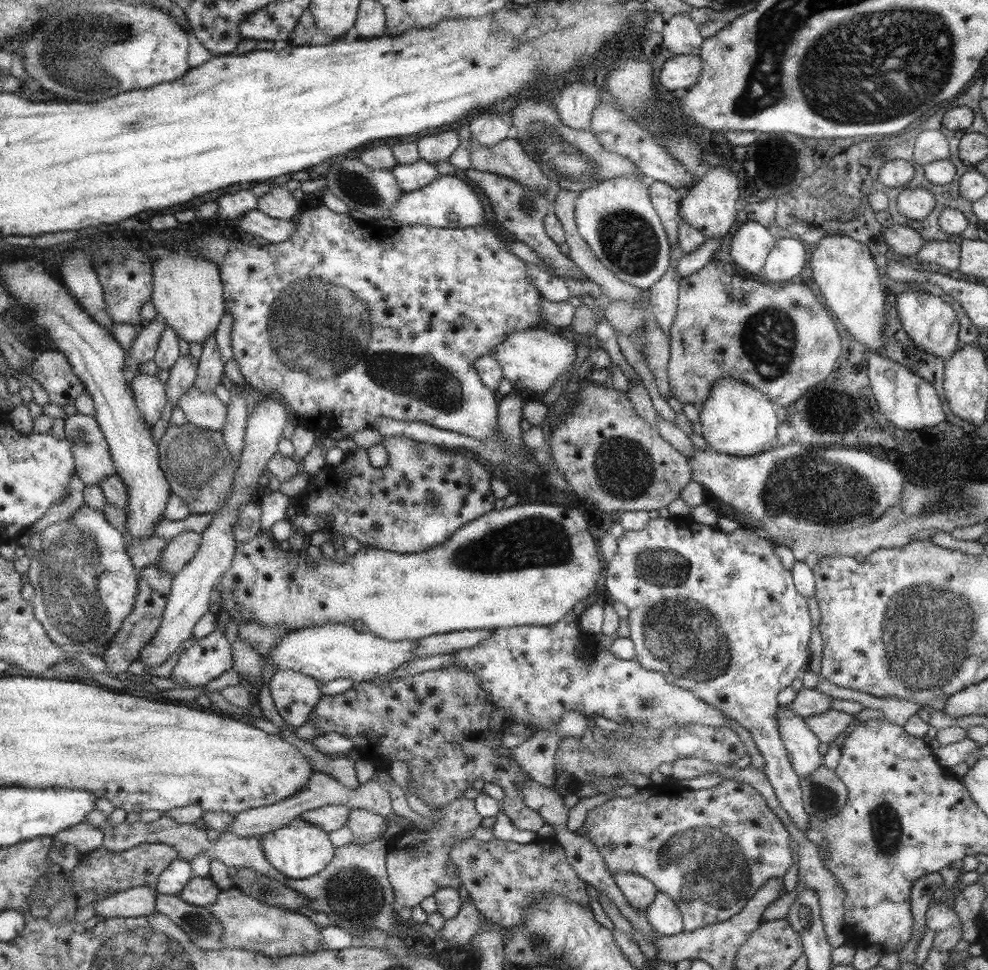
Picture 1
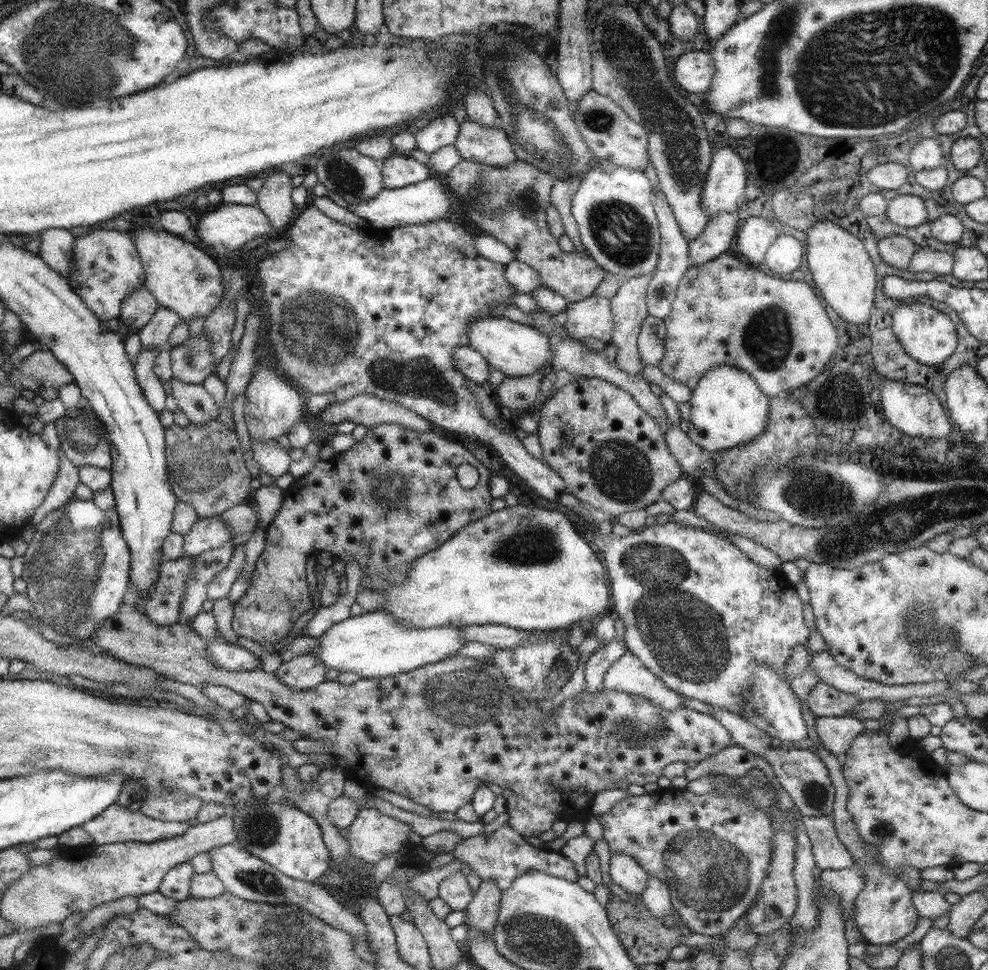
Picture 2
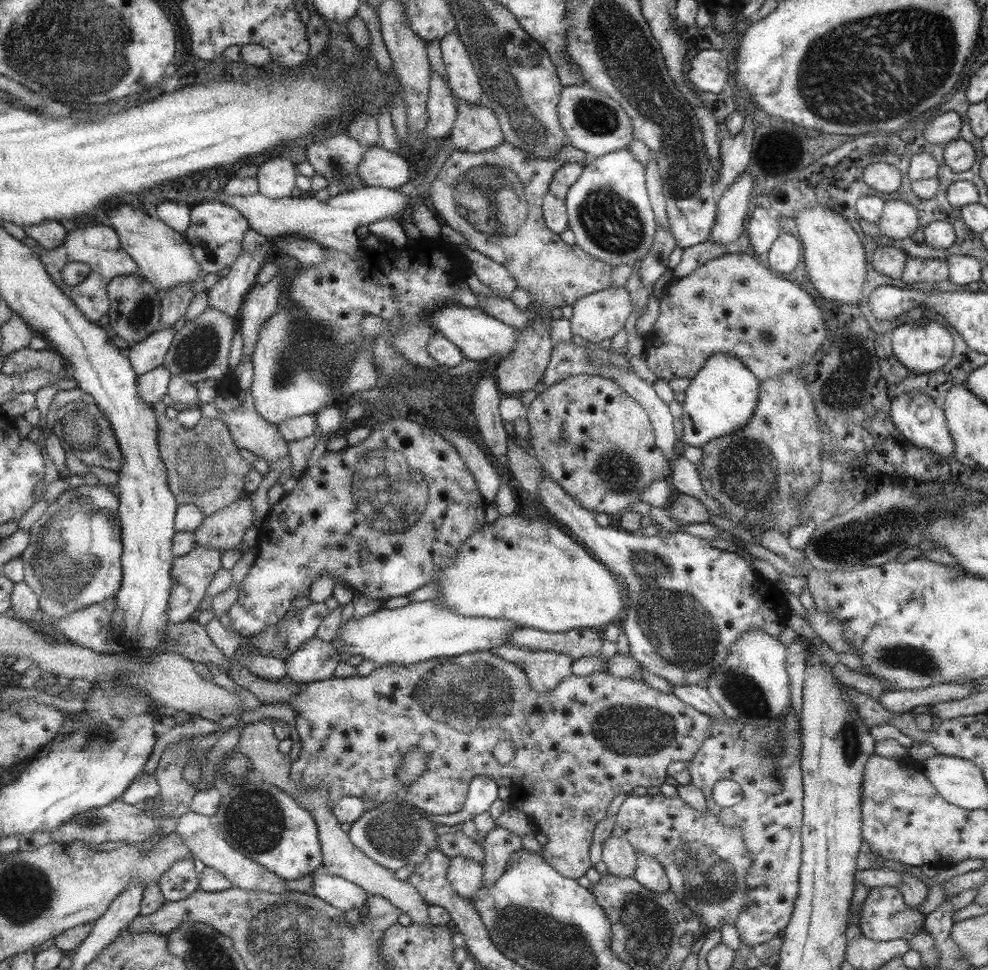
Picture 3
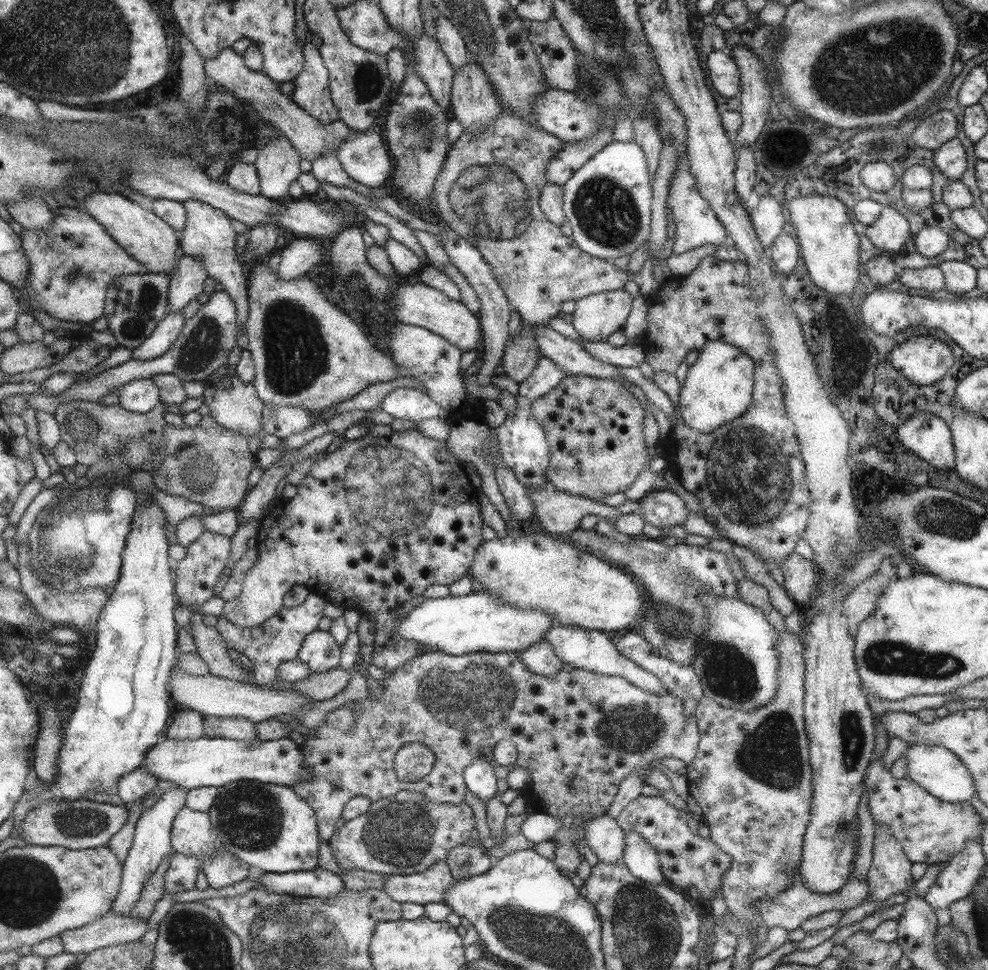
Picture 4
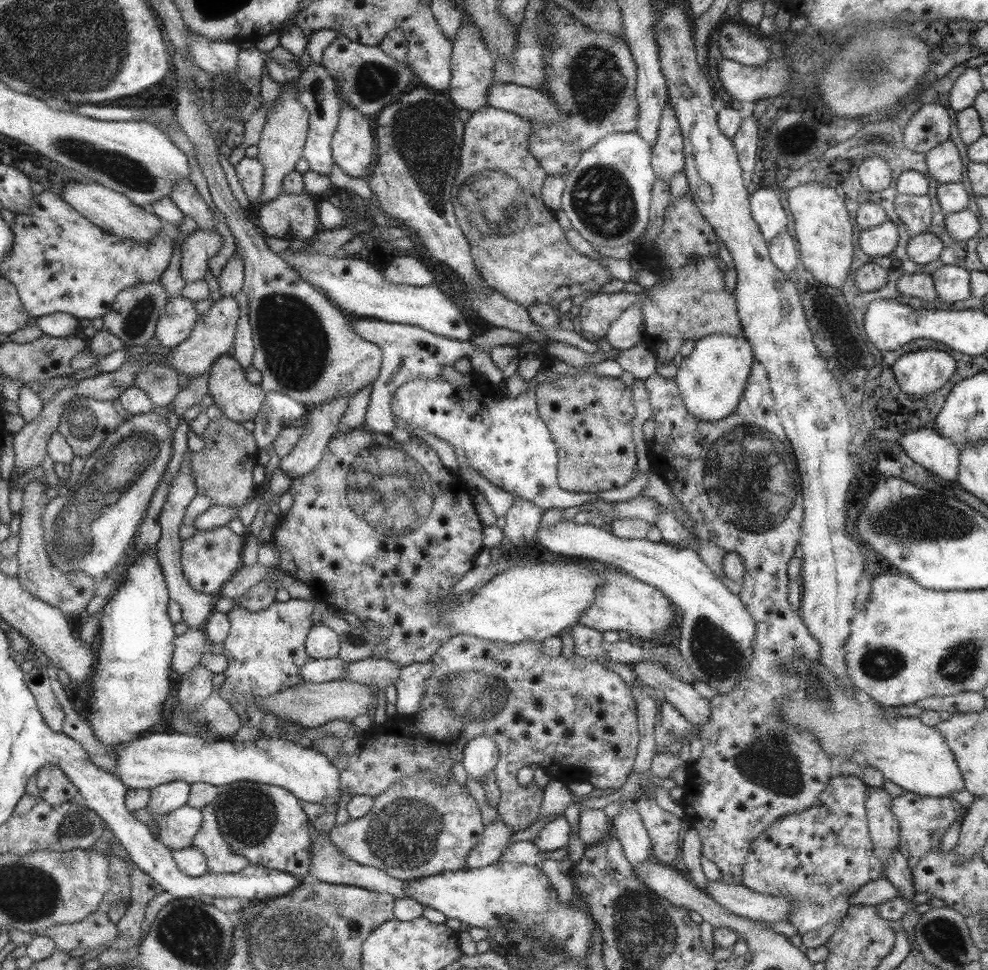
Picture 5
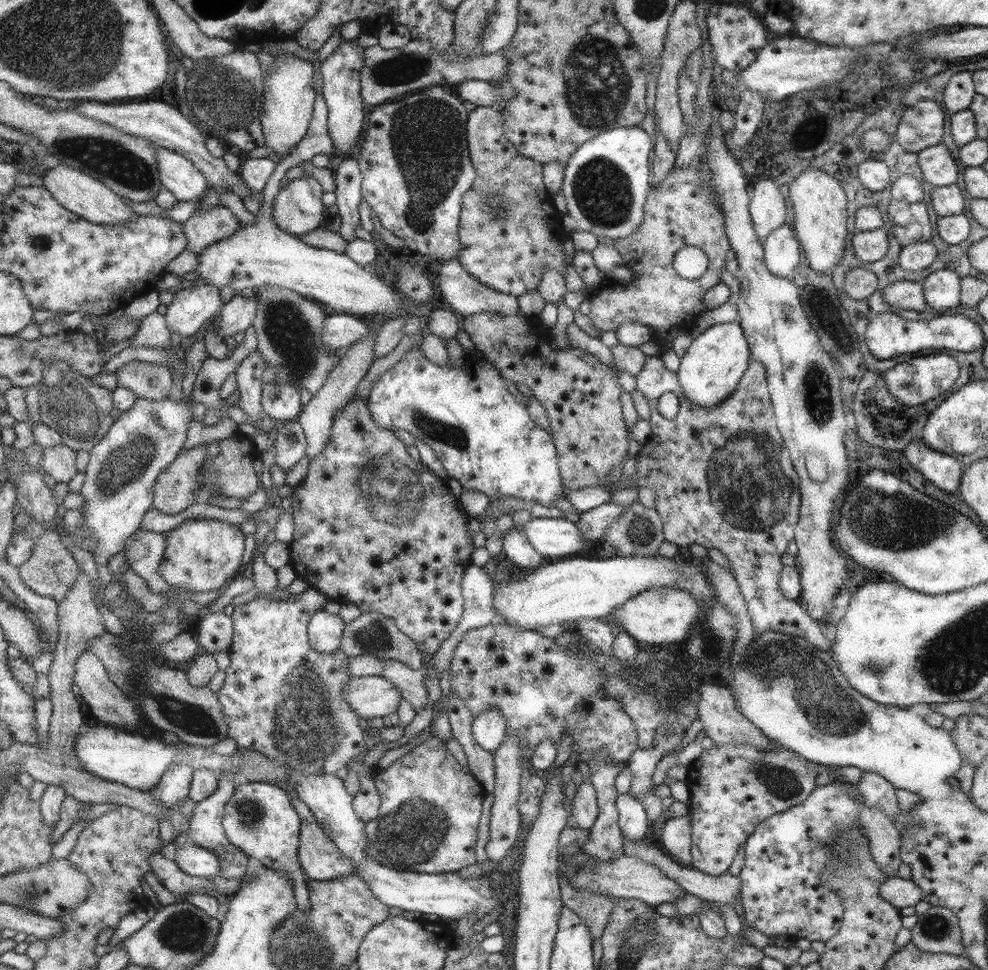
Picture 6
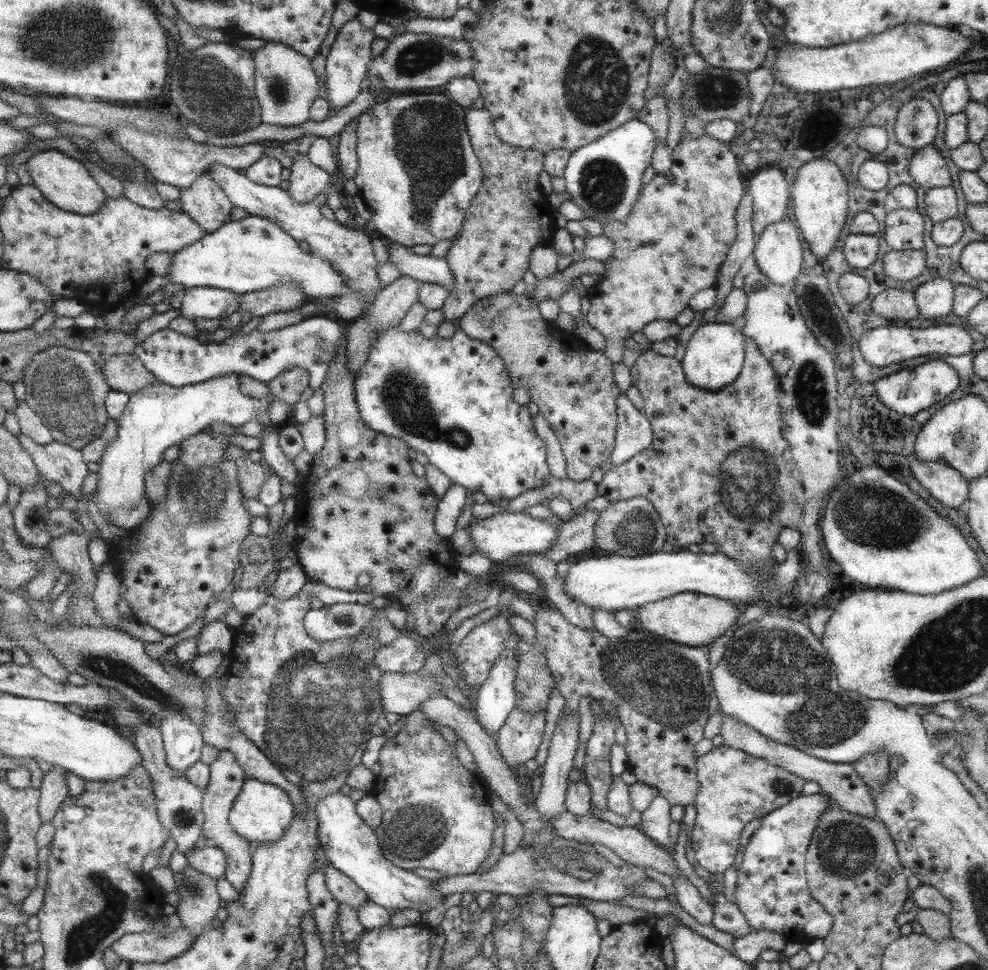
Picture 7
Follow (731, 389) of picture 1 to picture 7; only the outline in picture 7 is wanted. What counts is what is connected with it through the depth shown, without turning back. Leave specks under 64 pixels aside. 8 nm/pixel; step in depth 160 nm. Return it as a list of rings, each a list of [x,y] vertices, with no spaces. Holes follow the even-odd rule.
[[[715,321],[700,324],[692,336],[689,336],[685,344],[683,359],[680,361],[686,380],[697,388],[710,391],[727,387],[740,374],[744,364],[746,339],[733,324],[716,323]]]

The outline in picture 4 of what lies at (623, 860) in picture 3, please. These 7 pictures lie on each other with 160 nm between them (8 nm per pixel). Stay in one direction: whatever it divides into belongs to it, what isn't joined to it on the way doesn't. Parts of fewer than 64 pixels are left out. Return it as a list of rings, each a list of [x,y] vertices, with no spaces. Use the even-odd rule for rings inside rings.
[[[606,815],[593,818],[585,824],[583,831],[587,846],[599,861],[611,864],[622,858],[624,833],[615,820]]]

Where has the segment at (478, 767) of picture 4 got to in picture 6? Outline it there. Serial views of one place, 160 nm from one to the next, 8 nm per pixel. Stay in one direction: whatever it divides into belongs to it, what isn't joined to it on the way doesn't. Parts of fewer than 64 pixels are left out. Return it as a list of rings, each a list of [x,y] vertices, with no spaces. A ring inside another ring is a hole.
[[[485,708],[481,714],[473,718],[471,732],[480,753],[495,754],[506,733],[505,720],[497,708]]]

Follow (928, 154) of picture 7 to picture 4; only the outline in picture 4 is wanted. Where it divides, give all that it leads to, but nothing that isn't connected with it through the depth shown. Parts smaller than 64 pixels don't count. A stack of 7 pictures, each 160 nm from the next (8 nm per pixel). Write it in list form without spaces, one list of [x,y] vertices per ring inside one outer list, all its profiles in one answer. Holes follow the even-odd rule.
[[[955,136],[934,150],[932,164],[949,181],[959,181],[966,169],[966,154],[960,140]]]

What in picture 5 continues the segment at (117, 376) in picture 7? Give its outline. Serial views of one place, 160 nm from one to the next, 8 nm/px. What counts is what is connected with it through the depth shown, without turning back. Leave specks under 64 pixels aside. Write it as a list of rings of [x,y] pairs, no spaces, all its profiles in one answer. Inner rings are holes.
[[[149,363],[137,373],[132,386],[144,390],[152,398],[156,408],[165,407],[172,404],[182,391],[179,377],[179,373],[173,367]]]

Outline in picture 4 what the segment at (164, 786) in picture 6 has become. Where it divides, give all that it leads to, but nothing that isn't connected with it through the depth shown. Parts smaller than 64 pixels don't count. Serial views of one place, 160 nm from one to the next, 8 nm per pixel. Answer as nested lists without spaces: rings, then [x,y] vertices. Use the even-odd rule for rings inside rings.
[[[182,787],[167,789],[156,798],[156,803],[150,809],[144,811],[136,824],[136,832],[133,843],[128,850],[128,856],[123,864],[123,879],[120,885],[120,894],[114,902],[113,911],[118,915],[130,916],[131,909],[140,899],[144,891],[145,883],[159,868],[163,859],[174,851],[172,835],[176,820],[186,806],[188,791]]]

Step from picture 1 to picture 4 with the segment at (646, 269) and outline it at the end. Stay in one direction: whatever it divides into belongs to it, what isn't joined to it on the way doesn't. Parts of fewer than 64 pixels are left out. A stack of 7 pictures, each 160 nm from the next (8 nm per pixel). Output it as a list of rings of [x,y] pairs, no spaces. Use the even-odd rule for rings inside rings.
[[[612,141],[576,170],[561,187],[564,220],[570,225],[572,240],[581,250],[599,260],[614,261],[624,254],[631,254],[648,240],[649,216],[652,216],[649,214],[649,206],[652,206],[649,168],[643,149],[635,141]]]

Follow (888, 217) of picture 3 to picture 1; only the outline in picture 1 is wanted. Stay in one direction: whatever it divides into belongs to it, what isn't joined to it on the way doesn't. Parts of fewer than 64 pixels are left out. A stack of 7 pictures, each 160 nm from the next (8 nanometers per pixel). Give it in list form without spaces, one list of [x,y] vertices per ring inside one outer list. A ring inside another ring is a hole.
[[[903,188],[896,197],[897,213],[913,221],[924,220],[935,203],[930,190],[925,188]]]

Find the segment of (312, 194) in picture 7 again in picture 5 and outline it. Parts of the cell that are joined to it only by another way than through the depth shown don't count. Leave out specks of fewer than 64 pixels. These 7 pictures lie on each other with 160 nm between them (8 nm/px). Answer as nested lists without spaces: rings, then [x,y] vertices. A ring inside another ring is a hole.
[[[309,192],[287,194],[263,205],[258,213],[259,228],[265,236],[286,240],[309,240],[321,232],[319,206]]]

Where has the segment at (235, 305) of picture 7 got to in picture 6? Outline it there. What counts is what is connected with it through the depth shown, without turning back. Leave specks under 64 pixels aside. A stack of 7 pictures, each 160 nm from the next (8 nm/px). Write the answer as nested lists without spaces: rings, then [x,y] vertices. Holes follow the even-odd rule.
[[[206,284],[191,287],[190,289],[183,289],[175,293],[172,303],[167,306],[168,310],[165,315],[170,326],[169,330],[178,334],[181,338],[195,336],[205,326],[207,320],[211,320],[215,316],[221,316],[225,305],[218,286]]]

